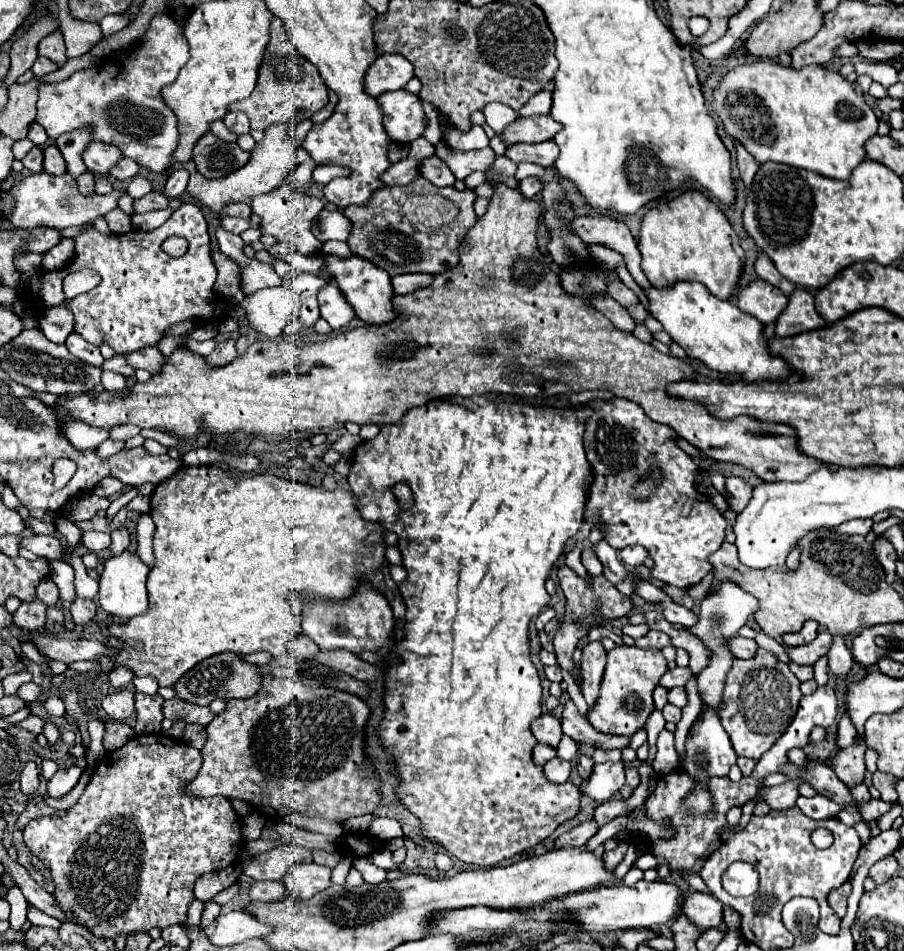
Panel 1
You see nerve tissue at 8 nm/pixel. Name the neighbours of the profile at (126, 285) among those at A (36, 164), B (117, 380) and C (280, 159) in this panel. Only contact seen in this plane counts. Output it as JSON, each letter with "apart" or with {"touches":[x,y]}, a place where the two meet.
{"A":"apart","B":"apart","C":{"touches":[198,204]}}

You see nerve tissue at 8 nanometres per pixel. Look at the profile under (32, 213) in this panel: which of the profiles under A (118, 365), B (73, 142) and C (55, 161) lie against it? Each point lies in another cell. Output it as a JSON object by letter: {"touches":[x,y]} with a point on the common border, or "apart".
{"A":"apart","B":{"touches":[71,175]},"C":{"touches":[54,174]}}

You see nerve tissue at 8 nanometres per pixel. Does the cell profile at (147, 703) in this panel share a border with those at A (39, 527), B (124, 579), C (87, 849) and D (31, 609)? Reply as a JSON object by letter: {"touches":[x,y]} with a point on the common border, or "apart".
{"A":"apart","B":"apart","C":{"touches":[148,733]},"D":"apart"}

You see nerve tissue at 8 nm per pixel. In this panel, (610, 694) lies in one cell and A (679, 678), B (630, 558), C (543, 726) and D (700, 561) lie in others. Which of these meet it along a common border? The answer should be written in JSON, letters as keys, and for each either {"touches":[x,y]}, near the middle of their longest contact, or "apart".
{"A":{"touches":[660,677]},"B":"apart","C":"apart","D":"apart"}

